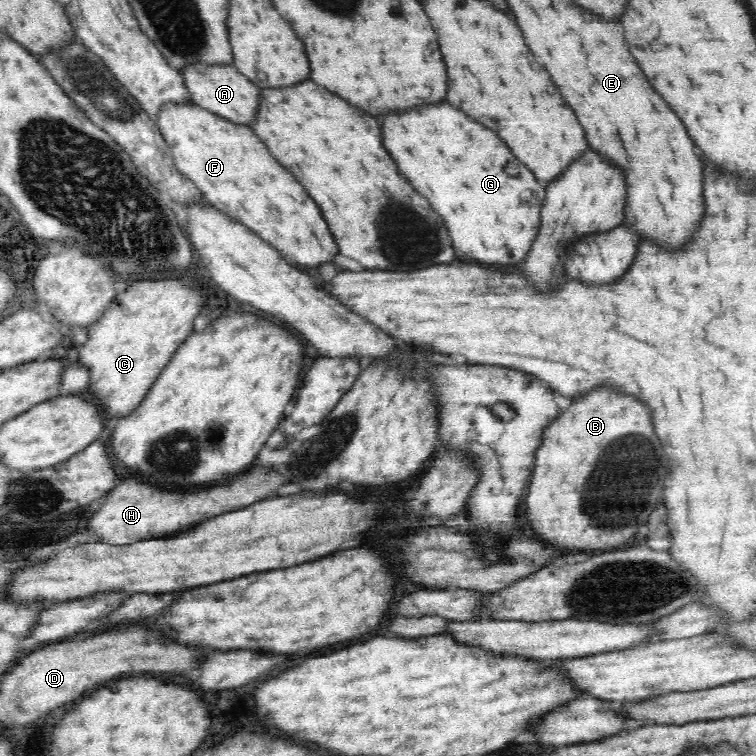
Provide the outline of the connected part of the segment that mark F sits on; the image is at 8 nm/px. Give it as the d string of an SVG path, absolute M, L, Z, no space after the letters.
M166 105L157 122L166 142L170 145L176 168L192 181L216 210L226 214L232 222L248 228L268 246L272 246L282 260L314 268L318 264L334 262L340 246L322 214L322 208L308 196L306 188L272 158L268 145L246 126L236 126L211 112L195 106Z

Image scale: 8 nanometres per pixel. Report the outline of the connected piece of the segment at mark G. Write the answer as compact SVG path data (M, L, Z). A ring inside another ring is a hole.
M448 104L418 110L400 118L390 116L382 120L382 124L386 146L394 156L400 172L406 174L416 192L426 196L432 208L442 216L444 226L450 230L458 252L496 270L514 270L515 266L524 262L540 230L540 208L545 199L546 187L536 182L534 174L528 168L520 170L520 162L510 154L504 142L500 142L500 138L492 130L480 126L478 122L472 122L470 118L460 114L460 110L450 108ZM524 190L532 190L536 196L518 196Z

